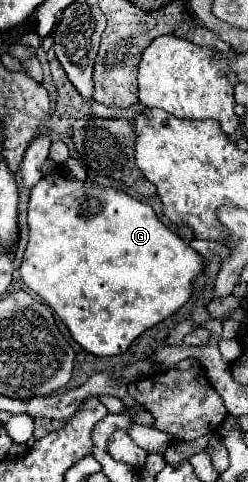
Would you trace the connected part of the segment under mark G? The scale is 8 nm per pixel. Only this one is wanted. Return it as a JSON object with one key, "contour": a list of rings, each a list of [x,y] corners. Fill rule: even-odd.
{"contour":[[[57,165],[57,169],[49,175],[45,175],[33,189],[31,189],[31,197],[29,197],[29,209],[27,209],[27,223],[29,223],[29,243],[21,261],[21,279],[23,283],[33,289],[59,317],[61,321],[67,325],[67,329],[71,331],[73,339],[89,353],[99,355],[99,357],[111,357],[111,355],[119,355],[123,351],[127,351],[129,343],[133,343],[145,329],[157,325],[159,321],[167,319],[169,315],[173,315],[181,305],[187,303],[187,299],[191,297],[191,287],[193,287],[193,279],[199,275],[199,271],[203,269],[203,261],[199,257],[197,251],[193,251],[179,235],[175,235],[171,229],[167,229],[155,215],[153,207],[147,203],[141,203],[133,197],[129,197],[125,191],[113,189],[113,187],[105,187],[105,185],[97,185],[91,181],[73,181],[63,173],[63,167]]]}

